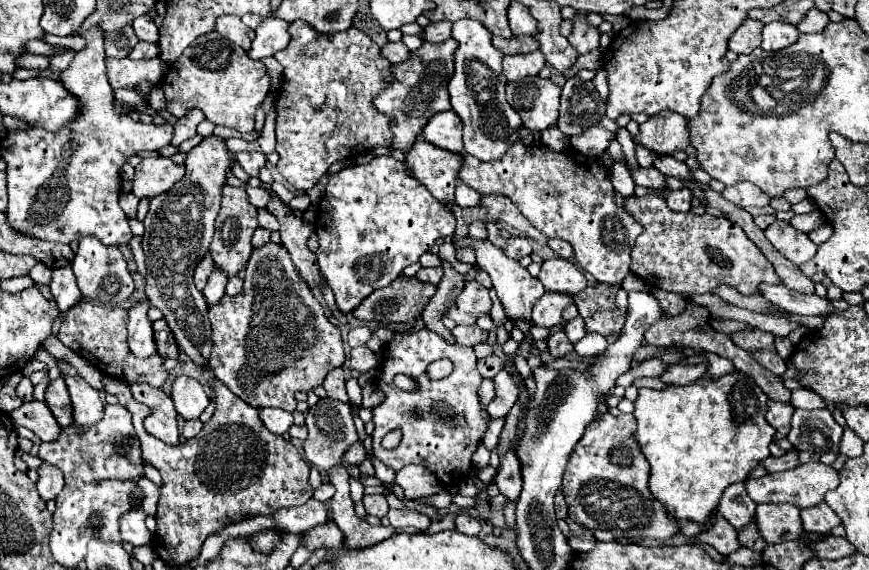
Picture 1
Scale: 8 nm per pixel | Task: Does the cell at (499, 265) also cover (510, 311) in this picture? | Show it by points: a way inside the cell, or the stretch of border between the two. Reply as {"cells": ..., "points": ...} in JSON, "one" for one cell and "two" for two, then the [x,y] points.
{"cells":"one","points":[[512,309]]}

